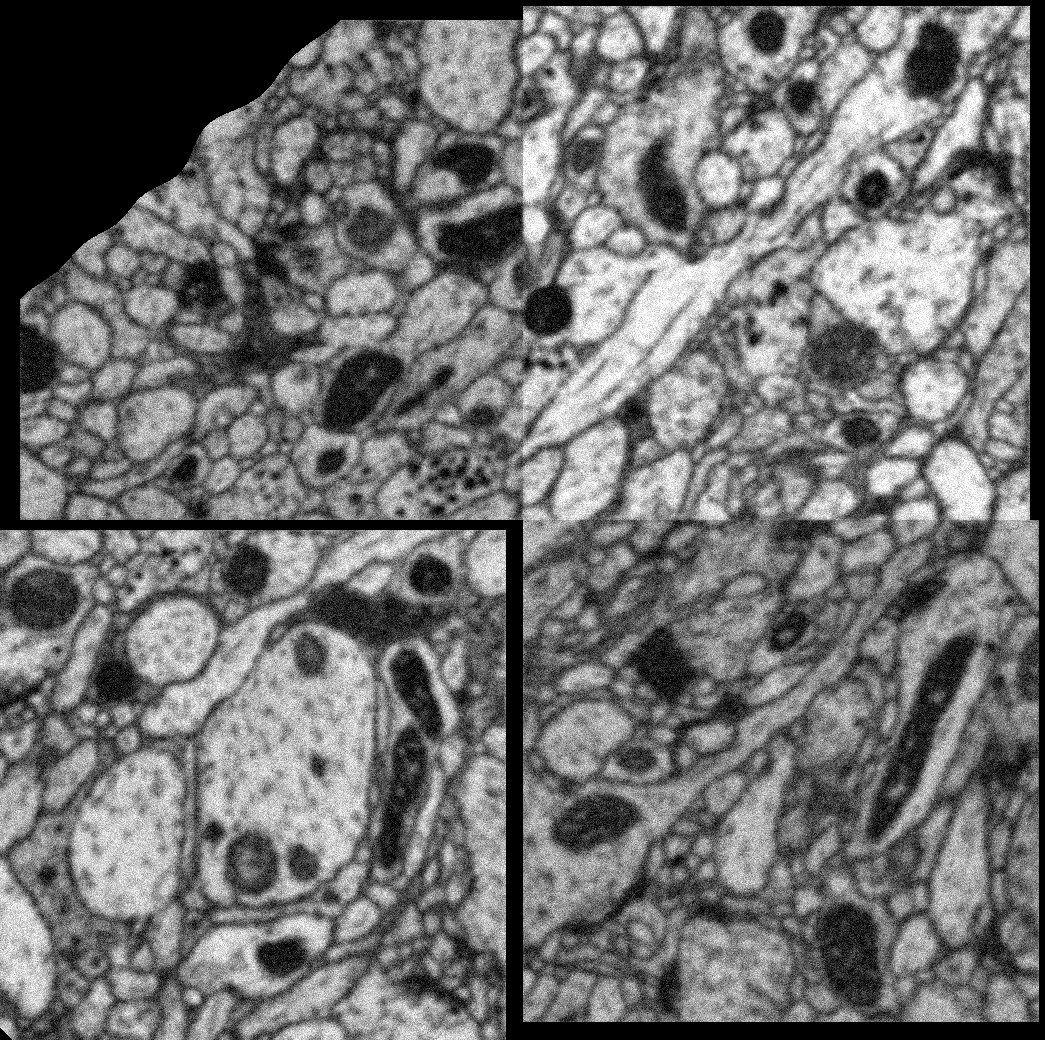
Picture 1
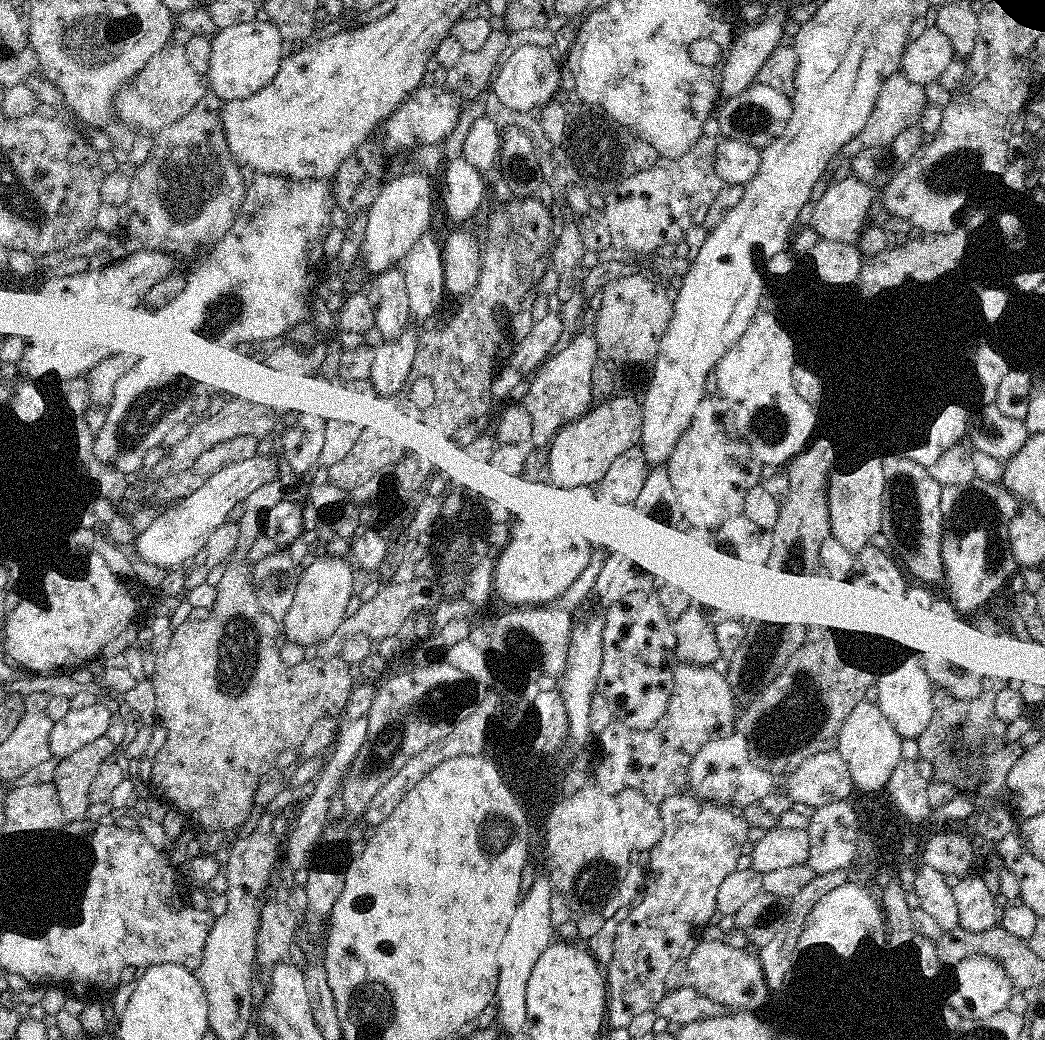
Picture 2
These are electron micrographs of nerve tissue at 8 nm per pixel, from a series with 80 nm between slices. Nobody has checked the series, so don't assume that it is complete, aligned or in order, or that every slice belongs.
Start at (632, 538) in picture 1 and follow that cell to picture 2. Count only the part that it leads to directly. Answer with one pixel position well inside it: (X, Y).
(514, 426)

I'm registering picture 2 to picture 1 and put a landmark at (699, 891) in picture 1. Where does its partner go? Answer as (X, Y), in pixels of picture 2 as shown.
(146, 595)

